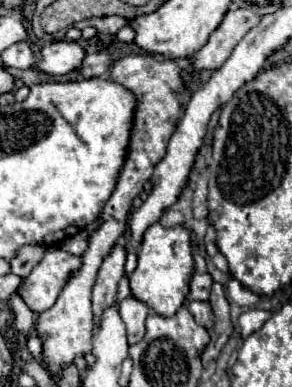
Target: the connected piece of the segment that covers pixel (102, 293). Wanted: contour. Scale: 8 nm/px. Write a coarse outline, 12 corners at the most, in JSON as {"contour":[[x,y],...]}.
{"contour":[[116,243],[94,283],[94,321],[114,305],[126,249]]}

